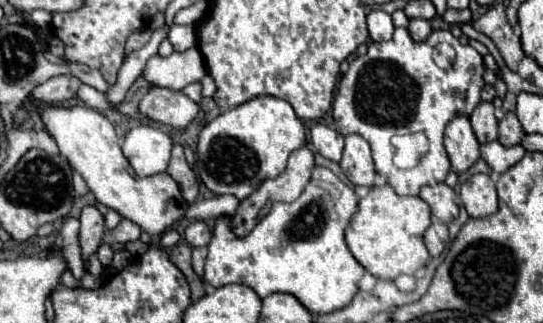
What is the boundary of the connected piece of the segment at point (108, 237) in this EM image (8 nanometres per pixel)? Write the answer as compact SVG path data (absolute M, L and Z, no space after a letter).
M122 219L119 225L111 231L106 231L103 235L102 243L113 244L113 243L123 243L126 244L129 241L136 241L141 235L141 227L127 221L127 219Z

